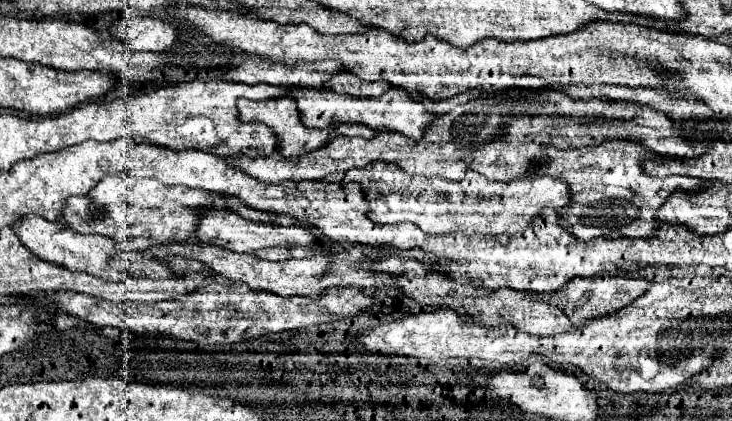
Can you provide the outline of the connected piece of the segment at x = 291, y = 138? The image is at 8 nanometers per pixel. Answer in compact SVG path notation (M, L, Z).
M286 95L280 99L266 101L246 101L246 107L240 107L240 113L246 121L262 121L280 139L280 153L286 157L298 157L310 153L324 145L326 131L310 131L300 123L296 101Z

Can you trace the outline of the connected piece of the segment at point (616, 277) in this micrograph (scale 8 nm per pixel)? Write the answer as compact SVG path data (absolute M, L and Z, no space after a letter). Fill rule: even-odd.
M653 259L651 262L618 260L612 263L612 266L620 270L621 273L602 273L602 277L588 277L588 279L576 277L574 281L568 281L562 289L558 289L558 293L548 295L548 303L552 303L554 307L560 307L568 315L572 325L580 325L582 321L592 319L592 317L602 317L606 313L620 309L620 307L626 307L632 299L646 293L646 279L630 277L628 274L651 264L658 263Z

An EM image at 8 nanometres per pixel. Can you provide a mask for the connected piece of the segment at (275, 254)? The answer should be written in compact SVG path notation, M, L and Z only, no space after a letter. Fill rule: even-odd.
M270 247L270 249L258 249L254 251L256 257L260 259L270 259L270 261L282 261L282 259L288 259L290 253L286 247Z

